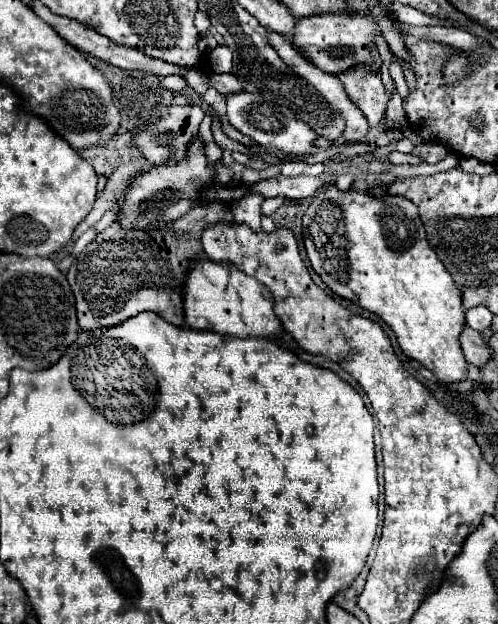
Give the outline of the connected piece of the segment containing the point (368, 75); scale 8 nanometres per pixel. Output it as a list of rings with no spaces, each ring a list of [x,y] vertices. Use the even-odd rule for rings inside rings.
[[[350,67],[336,75],[346,89],[350,101],[364,113],[370,127],[378,127],[384,121],[390,93],[384,89],[380,71],[366,71],[364,67]]]

